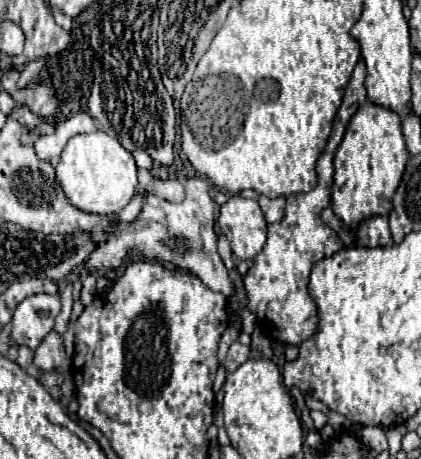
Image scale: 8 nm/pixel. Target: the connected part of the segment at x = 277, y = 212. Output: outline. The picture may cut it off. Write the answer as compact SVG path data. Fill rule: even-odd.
M259 196L259 206L263 210L263 216L269 224L279 222L283 218L283 210L285 210L285 198L267 198L267 196Z

